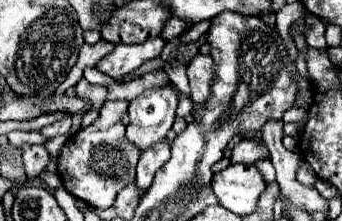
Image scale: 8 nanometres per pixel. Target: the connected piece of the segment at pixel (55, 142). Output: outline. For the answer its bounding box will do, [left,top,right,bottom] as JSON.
[45,135,66,157]

